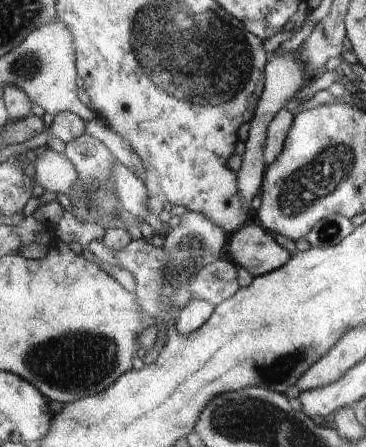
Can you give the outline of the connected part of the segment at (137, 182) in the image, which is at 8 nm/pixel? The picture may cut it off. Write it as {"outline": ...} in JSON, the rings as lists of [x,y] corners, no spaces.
{"outline":[[[120,162],[115,165],[113,179],[124,210],[134,216],[142,217],[153,227],[156,234],[164,235],[167,226],[160,217],[149,211],[147,205],[149,190],[145,181],[132,169],[128,169],[124,163]]]}

